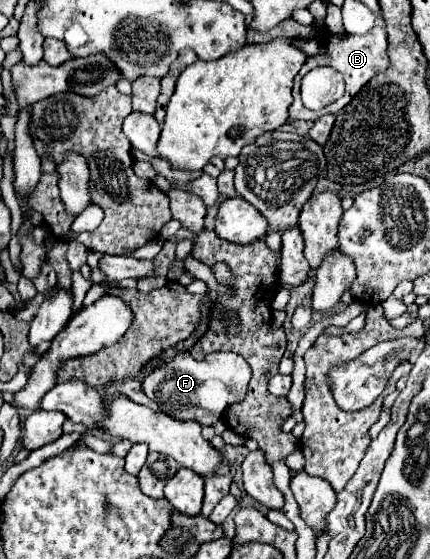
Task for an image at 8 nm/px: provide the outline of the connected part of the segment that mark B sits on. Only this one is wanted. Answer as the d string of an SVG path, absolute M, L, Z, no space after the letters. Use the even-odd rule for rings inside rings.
M373 28L367 35L331 35L327 29L323 29L323 35L327 37L327 47L329 47L329 55L315 55L315 57L309 57L307 59L307 63L301 67L301 71L297 73L297 77L295 77L295 85L293 85L293 105L291 105L291 109L289 109L289 117L291 119L311 119L311 121L315 121L315 119L319 119L321 115L325 115L325 113L333 113L333 115L337 115L355 95L357 95L357 91L369 81L369 79L373 79L377 73L381 73L381 71L385 71L387 67L389 67L389 57L387 57L387 32L385 28ZM323 65L327 65L327 67L333 67L333 69L337 69L341 75L343 75L343 79L345 79L345 95L337 101L337 103L331 103L331 105L327 105L325 109L321 109L321 111L311 111L304 107L303 103L301 103L301 97L299 97L299 85L301 85L301 79L311 71L311 69L315 69L315 67L323 67Z

